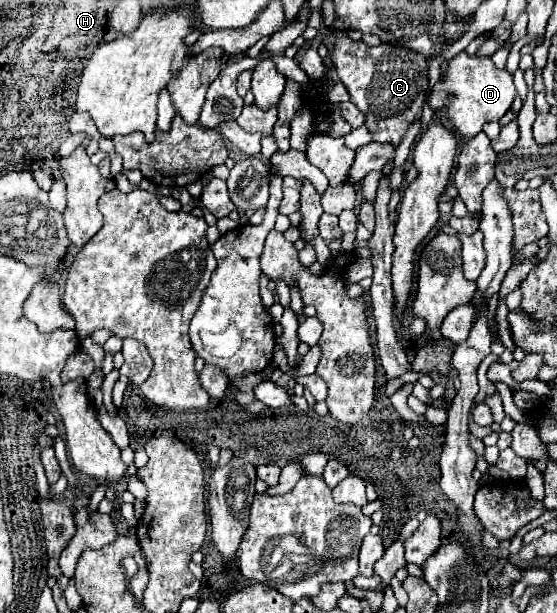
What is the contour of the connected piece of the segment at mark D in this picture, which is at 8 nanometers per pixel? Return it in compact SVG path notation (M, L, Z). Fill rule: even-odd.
M461 51L449 61L445 81L431 89L429 103L433 109L443 109L461 135L473 137L487 121L499 121L509 111L515 97L513 75L507 69L497 69L489 55L469 55Z

